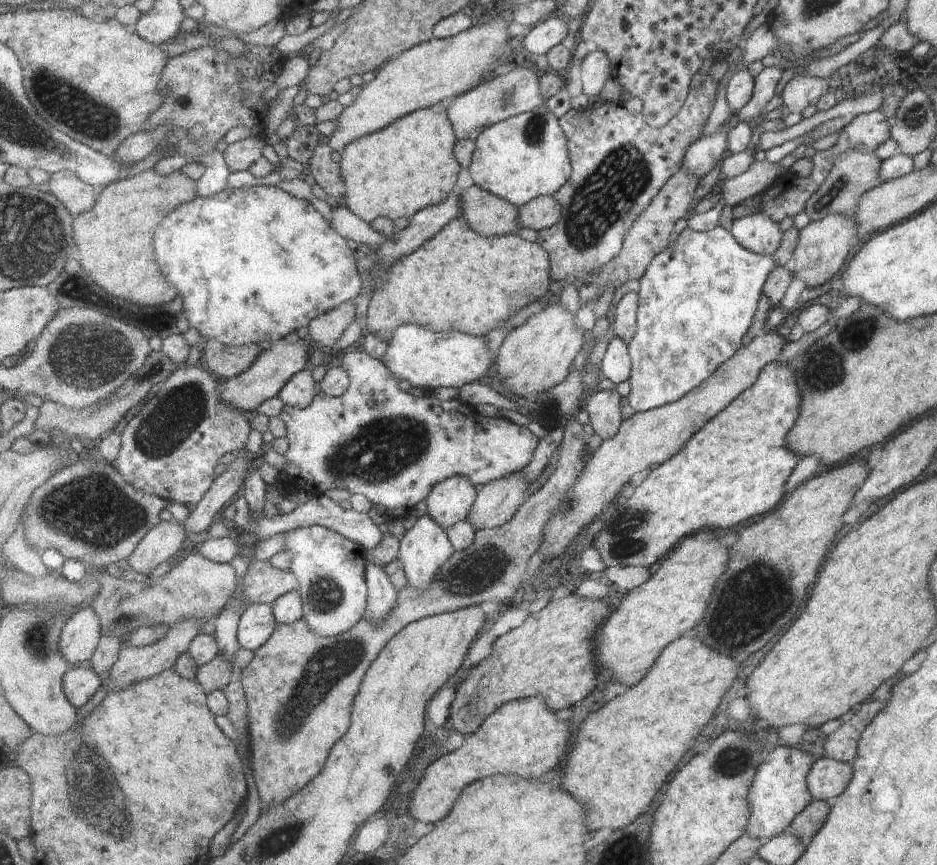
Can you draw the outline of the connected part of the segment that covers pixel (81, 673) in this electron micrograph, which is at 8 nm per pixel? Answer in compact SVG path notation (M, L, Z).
M74 665L65 673L64 691L76 709L85 706L101 688L103 688L101 675L92 667Z

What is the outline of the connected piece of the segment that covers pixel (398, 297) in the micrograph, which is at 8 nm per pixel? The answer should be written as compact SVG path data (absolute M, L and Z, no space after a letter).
M463 217L452 220L437 236L391 268L389 282L370 300L364 331L391 342L401 324L418 324L433 332L459 331L488 338L511 316L545 301L554 292L550 256L537 242L524 240L516 233L484 237L471 230Z

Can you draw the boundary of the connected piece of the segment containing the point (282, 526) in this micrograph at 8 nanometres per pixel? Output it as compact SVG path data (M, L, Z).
M239 495L233 503L237 508L237 516L235 516L234 520L235 529L253 530L259 540L261 540L261 538L273 538L273 536L277 536L279 532L297 530L298 528L307 528L308 526L315 525L324 526L325 528L329 528L329 530L333 530L333 532L338 532L341 536L345 536L345 538L359 543L369 550L371 550L371 548L377 548L377 544L379 544L381 538L383 538L383 533L379 530L379 526L371 520L371 516L369 516L368 513L361 513L352 509L343 510L337 502L333 502L331 498L327 498L327 496L324 495L309 498L308 503L300 505L297 507L297 510L291 514L278 514L273 518L267 518L265 514L259 516L259 518L255 518L255 512L249 508L247 499L242 495Z

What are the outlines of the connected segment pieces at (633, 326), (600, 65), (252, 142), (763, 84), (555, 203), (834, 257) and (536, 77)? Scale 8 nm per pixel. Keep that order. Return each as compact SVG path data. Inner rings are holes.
M629 291L619 300L616 306L614 323L615 336L621 338L625 344L635 338L638 326L638 308L640 304L640 296L638 293Z
M592 50L583 60L581 80L584 94L599 96L611 77L611 62L605 52Z
M256 136L247 137L240 141L231 143L228 147L223 148L227 166L230 172L238 172L239 170L250 170L263 155L265 148L265 138Z
M766 67L754 78L749 102L737 111L739 123L747 124L750 119L765 112L765 104L778 92L786 72L776 67Z
M538 196L519 207L519 224L521 227L531 228L538 233L555 226L561 220L563 208L558 198L553 196Z
M829 214L821 220L809 222L799 230L790 263L787 265L792 278L803 280L805 288L821 287L841 268L850 247L857 242L858 235L860 231L857 230L857 224L853 219L841 214Z
M522 56L519 65L511 72L491 78L481 86L456 97L447 108L447 116L450 116L451 124L454 124L458 140L467 140L470 137L476 139L478 134L498 122L535 110L543 104L546 105L548 100L543 98L541 75L537 70L533 70L533 66L531 59ZM530 63L532 69L529 70Z

